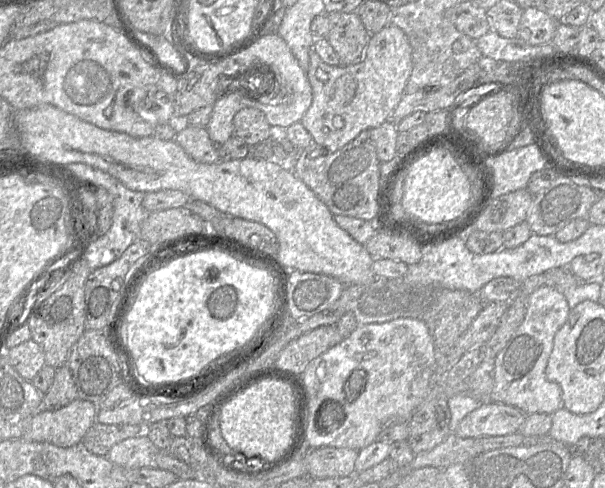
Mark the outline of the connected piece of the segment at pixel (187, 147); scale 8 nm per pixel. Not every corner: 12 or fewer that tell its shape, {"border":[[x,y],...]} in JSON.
{"border":[[188,126],[175,141],[196,162],[225,158],[206,127]]}

